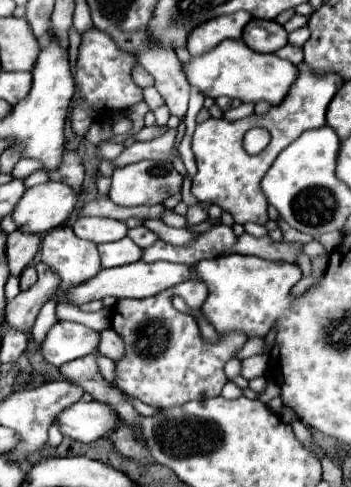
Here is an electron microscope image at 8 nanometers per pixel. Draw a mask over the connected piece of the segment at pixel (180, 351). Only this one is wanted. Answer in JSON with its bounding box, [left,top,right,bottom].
[113,280,247,408]

